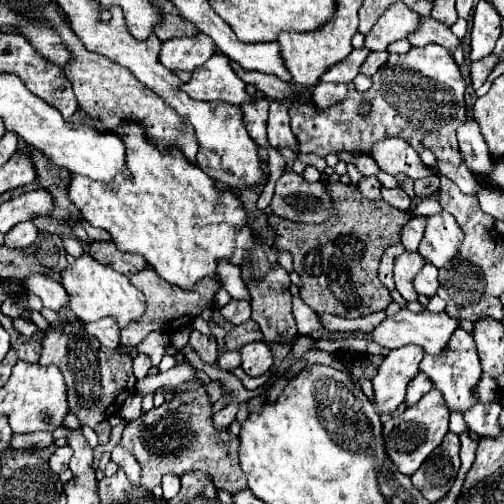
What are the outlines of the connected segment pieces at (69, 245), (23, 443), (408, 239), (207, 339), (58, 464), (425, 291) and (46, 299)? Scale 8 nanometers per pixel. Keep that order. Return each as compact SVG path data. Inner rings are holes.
M68 238L63 240L64 249L67 254L73 257L80 257L84 253L82 242L76 238Z
M14 433L12 441L10 441L10 447L14 447L14 449L30 449L30 447L44 447L48 443L54 443L50 433L28 433L28 435Z
M412 217L400 231L400 243L408 249L408 251L416 251L418 243L422 239L422 229L424 229L426 219L424 217Z
M194 329L190 333L190 343L194 345L196 353L202 357L204 363L208 363L208 365L216 363L216 359L218 359L218 345L216 345L216 337L214 335L204 335L204 333Z
M66 445L66 447L58 447L58 449L52 453L48 465L50 465L50 469L52 469L54 473L62 473L62 471L68 469L70 457L72 457L72 453L70 453L70 447L68 447L68 445Z
M430 263L424 265L424 269L414 277L414 289L418 295L426 295L432 297L436 295L438 289L438 269Z
M36 273L36 275L26 277L22 283L24 283L24 287L26 287L28 291L32 291L34 295L38 295L38 297L42 299L44 307L48 307L48 309L52 309L52 311L58 311L62 305L68 303L68 301L66 301L66 291L64 291L64 287L62 287L58 281L50 279L48 275Z

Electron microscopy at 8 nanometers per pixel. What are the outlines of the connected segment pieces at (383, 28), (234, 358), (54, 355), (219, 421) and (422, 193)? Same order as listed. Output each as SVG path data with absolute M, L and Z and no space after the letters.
M396 3L376 21L374 29L365 35L364 47L370 51L386 51L392 41L404 39L408 33L412 33L418 27L418 21L418 13L410 11L406 5Z
M228 351L228 353L220 353L220 359L218 359L218 367L222 371L230 371L234 367L240 365L240 351Z
M62 307L58 311L58 323L50 323L44 329L40 365L58 365L68 387L70 413L80 417L82 425L96 427L100 421L118 413L122 403L136 393L136 377L132 373L132 357L122 355L116 349L106 349L94 335L86 333L84 321L72 319Z
M228 405L224 407L220 413L214 415L214 427L220 431L220 429L228 429L230 423L234 421L236 417L236 411L238 411L238 405Z
M430 175L430 177L424 177L424 179L418 179L414 181L414 193L416 197L424 199L424 197L432 197L436 191L438 191L438 185L440 185L440 179Z

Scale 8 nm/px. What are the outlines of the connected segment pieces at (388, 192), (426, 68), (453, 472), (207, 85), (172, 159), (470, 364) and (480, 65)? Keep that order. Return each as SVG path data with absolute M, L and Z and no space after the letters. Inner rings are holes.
M382 187L382 199L386 201L386 203L390 203L392 207L396 207L396 209L400 209L400 211L410 211L410 197L400 189L400 187L396 187L396 189L386 189L386 187Z
M412 47L404 55L390 55L372 81L374 85L366 93L351 90L340 105L320 113L306 103L292 103L288 113L292 119L292 133L298 141L298 151L326 157L340 151L362 151L368 149L370 143L386 137L402 137L416 151L430 149L440 161L450 161L454 165L462 163L456 129L462 125L462 117L466 117L466 83L452 55L444 47ZM362 99L372 105L368 117L358 115Z
M452 431L412 475L414 487L430 501L440 501L456 481L460 469L460 439Z
M212 55L202 67L194 69L190 81L182 85L184 93L196 101L224 101L232 105L252 101L244 87L244 81L232 71L226 55Z
M128 115L126 119L122 119L118 127L106 129L108 133L114 133L124 141L126 167L132 179L128 181L124 175L118 175L114 179L116 189L110 189L110 185L102 181L92 181L90 177L72 173L70 183L68 183L70 201L76 205L80 215L90 225L108 231L118 249L128 251L128 253L140 253L164 281L178 285L182 289L190 289L204 277L214 277L218 259L230 259L242 265L248 249L254 245L254 235L250 227L246 225L248 215L244 207L240 205L240 199L232 191L218 193L214 187L214 179L206 177L202 169L188 163L186 157L182 157L182 153L176 147L158 149L150 141L142 125L144 125L142 121L134 121L132 115Z
M458 327L446 349L440 353L440 355L424 355L422 363L420 363L420 371L426 373L430 377L430 381L434 383L434 387L444 395L446 399L446 405L454 411L454 409L460 409L462 413L466 409L470 409L470 405L474 405L478 399L474 397L472 393L472 387L476 385L476 381L480 379L482 375L482 369L480 369L480 359L478 359L478 353L476 353L476 343L474 343L474 337L470 333L466 333L462 327Z
M492 53L490 57L484 57L482 61L474 61L470 63L470 81L472 81L472 89L478 89L486 77L490 75L490 71L494 69L494 65L498 63L498 57Z

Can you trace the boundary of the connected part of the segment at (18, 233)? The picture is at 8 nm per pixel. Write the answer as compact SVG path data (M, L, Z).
M32 221L18 223L18 225L14 225L14 229L10 229L4 235L4 245L6 247L28 247L36 239L36 235L38 235L38 231Z

